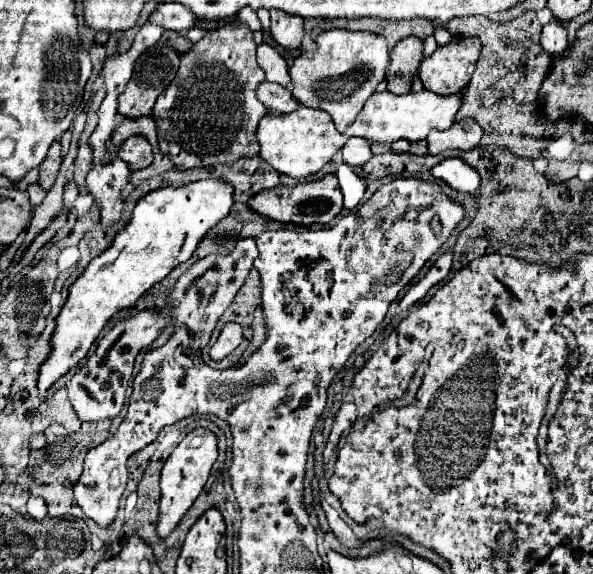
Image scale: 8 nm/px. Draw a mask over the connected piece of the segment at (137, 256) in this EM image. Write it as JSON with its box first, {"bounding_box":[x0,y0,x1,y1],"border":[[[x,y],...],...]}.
{"bounding_box":[37,179,235,395],"border":[[[205,179],[181,187],[149,191],[137,203],[129,225],[115,237],[113,245],[95,257],[69,287],[69,297],[55,319],[49,357],[39,365],[37,389],[41,395],[87,357],[93,341],[115,313],[133,307],[149,287],[167,277],[177,265],[191,259],[207,231],[229,215],[235,203],[233,195],[233,187],[227,181]]]}

